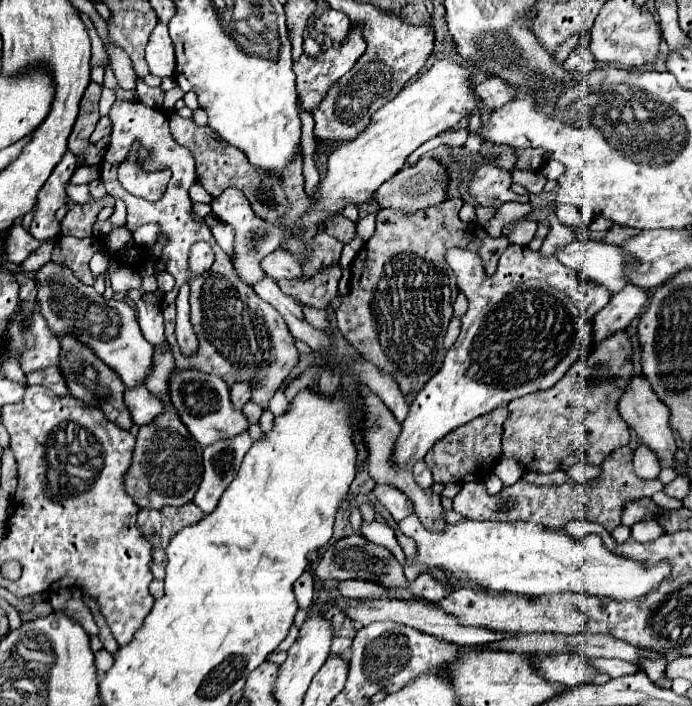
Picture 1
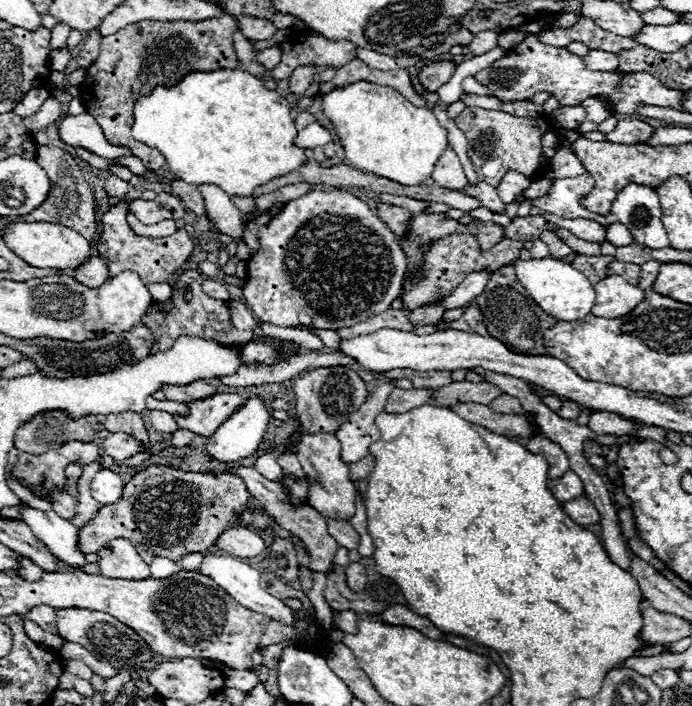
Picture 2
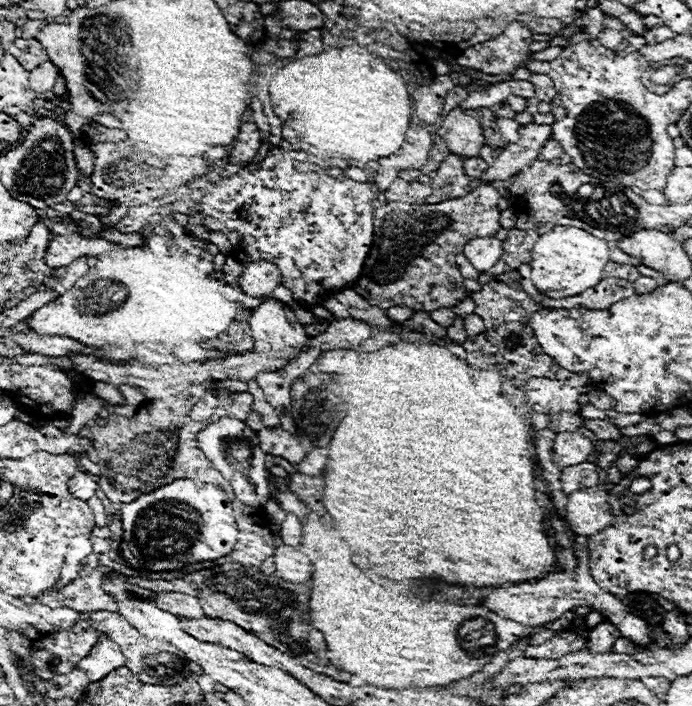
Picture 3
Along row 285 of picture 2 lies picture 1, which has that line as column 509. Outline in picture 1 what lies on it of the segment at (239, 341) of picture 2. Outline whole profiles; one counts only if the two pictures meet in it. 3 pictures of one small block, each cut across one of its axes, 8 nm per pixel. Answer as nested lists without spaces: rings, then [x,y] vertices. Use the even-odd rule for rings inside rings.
[[[488,164],[476,166],[476,174],[470,182],[470,194],[476,198],[478,204],[500,208],[506,202],[528,202],[528,196],[514,194],[510,190],[512,176],[506,170],[492,168]]]

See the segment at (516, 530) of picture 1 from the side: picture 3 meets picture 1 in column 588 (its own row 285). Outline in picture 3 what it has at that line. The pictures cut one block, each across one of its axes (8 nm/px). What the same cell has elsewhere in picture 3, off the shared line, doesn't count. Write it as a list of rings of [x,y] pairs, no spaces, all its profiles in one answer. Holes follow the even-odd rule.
[[[556,226],[542,234],[532,248],[532,282],[544,296],[552,298],[580,294],[602,280],[602,270],[608,260],[606,240],[600,240],[582,228]]]

